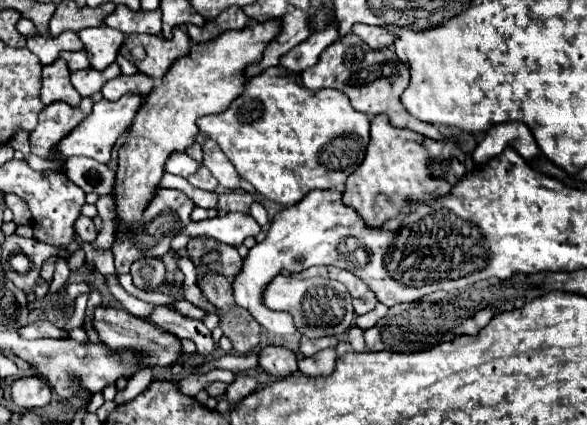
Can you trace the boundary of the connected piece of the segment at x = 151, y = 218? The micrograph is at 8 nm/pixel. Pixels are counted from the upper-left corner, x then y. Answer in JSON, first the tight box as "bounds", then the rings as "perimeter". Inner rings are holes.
{"bounds":[112,189,194,273],"perimeter":[[[158,189],[154,193],[154,199],[144,209],[142,219],[138,221],[138,227],[120,225],[120,229],[116,229],[114,245],[112,245],[116,273],[128,273],[130,265],[142,257],[164,257],[170,251],[170,239],[190,223],[192,209],[194,209],[194,203],[190,203],[190,199],[182,191]]]}

